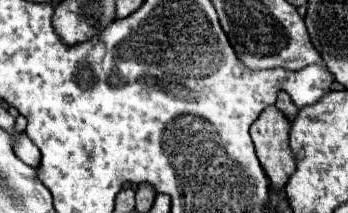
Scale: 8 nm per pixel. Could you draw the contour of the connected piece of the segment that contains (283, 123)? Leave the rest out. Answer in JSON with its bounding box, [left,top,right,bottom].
[250,106,296,190]

